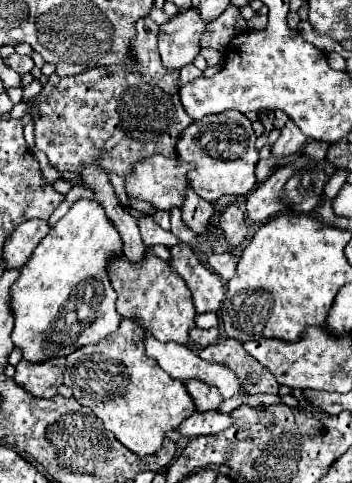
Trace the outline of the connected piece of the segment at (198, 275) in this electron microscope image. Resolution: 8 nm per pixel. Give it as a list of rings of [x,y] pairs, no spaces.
[[[183,243],[171,247],[169,251],[169,265],[171,269],[175,269],[175,273],[179,273],[185,279],[187,287],[191,289],[197,313],[219,311],[225,295],[225,287],[223,281],[219,281],[219,275],[211,273],[201,261],[197,261],[193,249]]]

